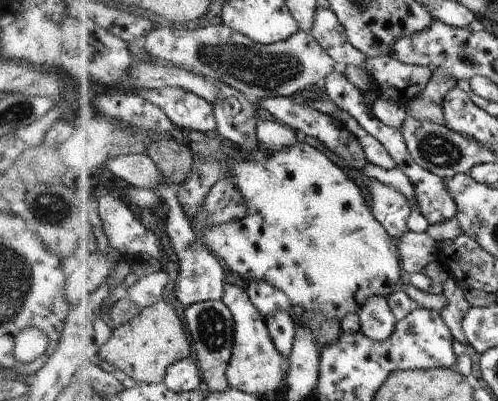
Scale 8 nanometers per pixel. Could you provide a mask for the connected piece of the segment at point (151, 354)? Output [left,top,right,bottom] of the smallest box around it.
[100,300,192,384]

